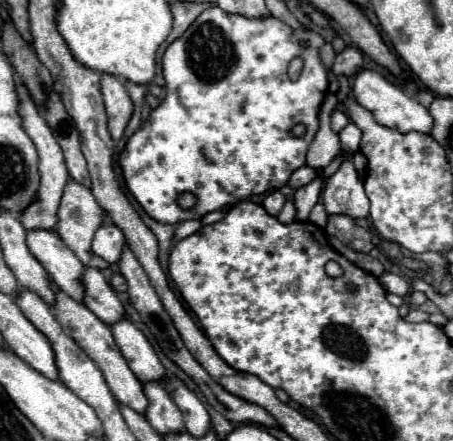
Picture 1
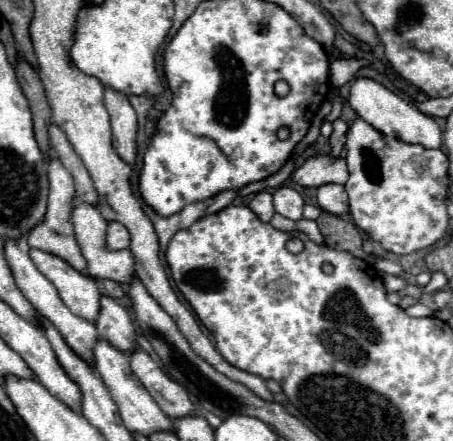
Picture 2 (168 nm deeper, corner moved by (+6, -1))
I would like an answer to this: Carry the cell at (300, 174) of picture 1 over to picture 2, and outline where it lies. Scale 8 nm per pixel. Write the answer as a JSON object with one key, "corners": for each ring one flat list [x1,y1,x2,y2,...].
{"corners":[[330,155,308,157,294,173,292,179,302,187,320,187,324,183,346,183,348,167,344,159,332,159]]}

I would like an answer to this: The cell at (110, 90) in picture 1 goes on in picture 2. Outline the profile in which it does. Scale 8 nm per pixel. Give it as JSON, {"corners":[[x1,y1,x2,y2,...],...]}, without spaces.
{"corners":[[104,89,104,107,112,123,112,145,116,153,126,161,134,163,136,159,136,111,130,105,128,97,116,89]]}

